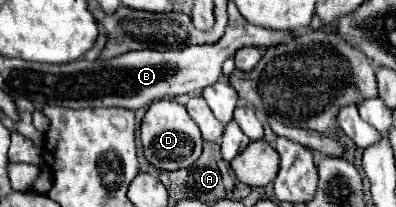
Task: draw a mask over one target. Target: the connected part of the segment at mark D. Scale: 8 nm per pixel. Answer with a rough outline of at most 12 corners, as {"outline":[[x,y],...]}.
{"outline":[[157,100],[141,122],[145,158],[169,172],[203,148],[185,106]]}

